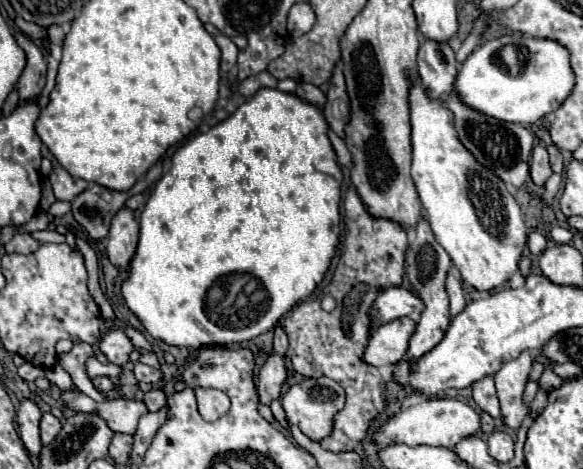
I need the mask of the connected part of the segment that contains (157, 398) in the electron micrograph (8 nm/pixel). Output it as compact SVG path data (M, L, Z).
M160 389L148 391L148 393L144 395L144 403L146 403L148 411L160 411L160 409L166 407L166 395L164 395L164 391L160 391Z

